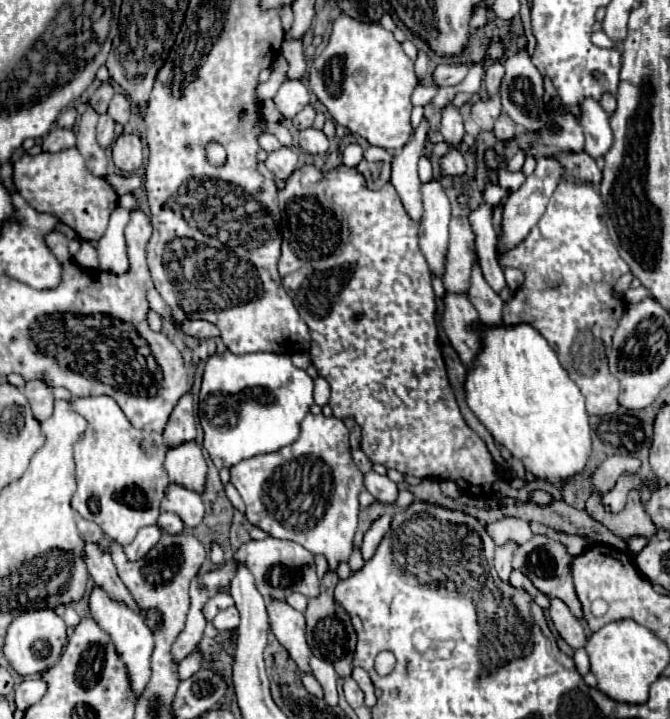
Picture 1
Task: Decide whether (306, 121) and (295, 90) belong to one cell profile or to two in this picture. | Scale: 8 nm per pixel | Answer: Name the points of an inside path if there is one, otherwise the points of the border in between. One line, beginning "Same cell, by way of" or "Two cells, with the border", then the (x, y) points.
Two cells, with the border (290, 122), (295, 118), (295, 115), (297, 115), (297, 113), (299, 113), (300, 110), (303, 110), (309, 104)

